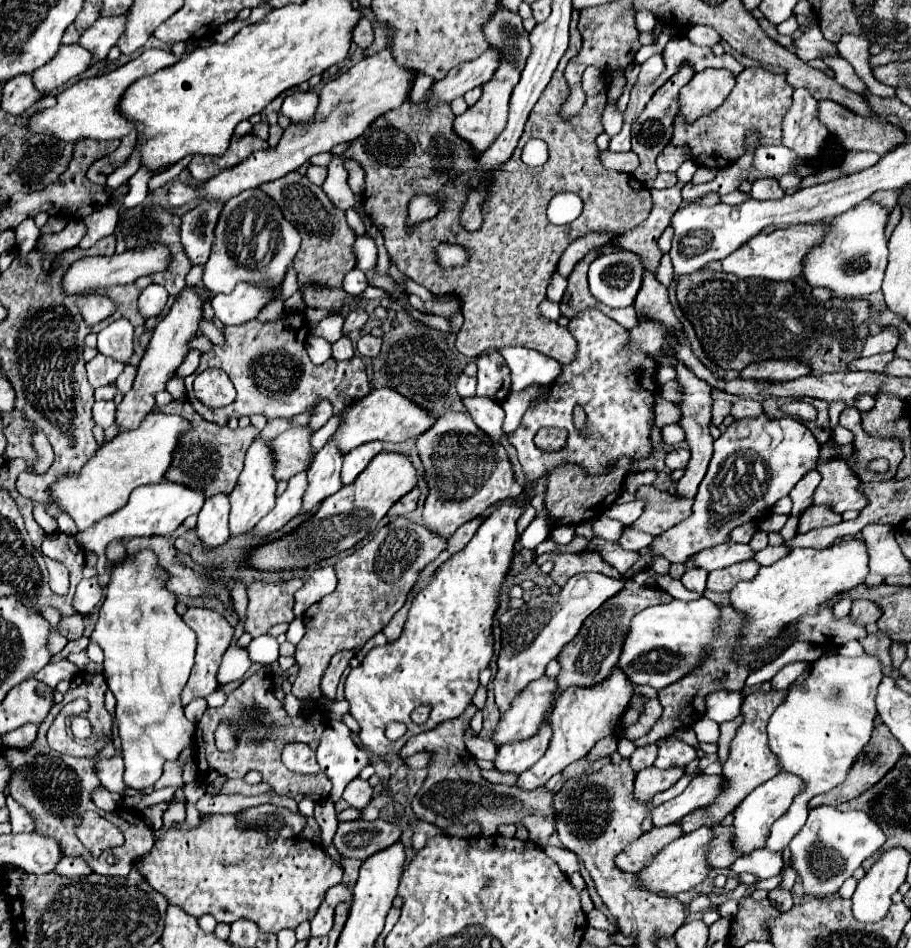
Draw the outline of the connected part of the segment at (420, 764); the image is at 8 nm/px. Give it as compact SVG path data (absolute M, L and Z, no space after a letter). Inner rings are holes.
M417 752L417 754L413 754L413 756L409 756L407 760L405 760L405 764L409 764L409 766L413 766L413 768L425 768L427 764L429 764L429 760L431 760L431 756L433 754L423 754L423 752Z

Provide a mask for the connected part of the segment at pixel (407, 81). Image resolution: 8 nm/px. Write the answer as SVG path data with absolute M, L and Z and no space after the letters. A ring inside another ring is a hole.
M385 48L373 56L365 56L361 62L357 62L345 74L327 82L321 88L319 114L315 116L315 122L311 122L311 126L289 126L275 148L267 148L267 150L251 154L251 158L247 158L247 162L233 166L233 170L223 170L221 174L217 174L215 178L211 178L209 182L205 182L199 188L191 188L181 182L171 184L169 186L171 206L181 206L197 196L205 198L205 200L227 202L229 198L233 198L235 194L241 194L243 190L259 188L265 182L277 180L277 178L285 176L287 172L297 170L313 154L331 152L333 146L337 146L341 142L355 140L371 126L371 122L375 118L383 116L389 110L399 108L405 102L405 98L409 96L409 92L413 88L415 78L417 78L417 72L397 64L391 48Z

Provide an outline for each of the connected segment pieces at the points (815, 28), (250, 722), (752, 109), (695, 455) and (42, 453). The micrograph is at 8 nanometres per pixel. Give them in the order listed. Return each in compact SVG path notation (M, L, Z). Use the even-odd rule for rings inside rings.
M817 22L809 24L809 30L801 38L795 40L795 46L797 46L797 56L801 60L805 60L805 62L809 62L813 58L821 58L823 60L825 56L839 56L837 46L823 38Z
M261 668L257 674L251 678L243 680L239 688L229 694L227 702L219 708L207 708L203 718L197 722L197 732L195 732L195 748L197 748L197 762L205 760L203 764L199 762L199 772L203 782L213 782L211 778L211 768L219 774L225 774L229 778L243 778L249 770L259 770L263 776L263 782L269 782L273 790L281 796L291 796L291 798L327 798L331 792L331 782L323 782L323 774L297 774L289 772L283 762L281 762L281 750L289 742L305 742L313 748L319 746L319 738L323 732L323 726L327 726L325 712L319 708L313 712L313 716L299 716L299 718L289 718L283 710L283 704L273 696L273 680L265 668ZM221 720L233 720L237 724L237 736L239 736L239 746L233 752L219 752L215 748L215 726Z
M745 68L737 76L737 84L727 100L709 116L701 116L695 122L675 118L675 132L671 146L689 148L689 160L709 170L723 170L743 156L743 132L747 126L756 126L763 133L763 142L768 145L781 144L781 124L793 104L793 88L785 82L783 74L773 74L765 68Z
M657 353L654 358L659 366L671 366L677 372L675 382L679 384L679 392L681 392L681 402L677 402L677 406L681 410L681 420L677 424L683 428L685 440L687 440L689 450L691 450L691 460L689 460L689 464L685 468L685 476L679 480L679 488L677 490L679 490L679 496L695 496L697 494L697 486L703 480L703 476L707 472L707 466L709 466L709 460L713 456L713 438L709 434L711 404L713 404L711 392L713 392L713 388L705 380L697 378L691 370L687 370L687 366L683 362L679 362L677 358L673 358L673 356L670 358L661 353Z
M35 432L35 436L32 436L31 440L32 445L38 455L36 464L34 465L34 467L31 467L31 469L35 473L46 472L54 460L54 453L51 444L47 442L47 438L45 438L45 440L41 440L41 438L45 438L45 436L43 436L41 432ZM39 440L41 440L43 444L41 444Z

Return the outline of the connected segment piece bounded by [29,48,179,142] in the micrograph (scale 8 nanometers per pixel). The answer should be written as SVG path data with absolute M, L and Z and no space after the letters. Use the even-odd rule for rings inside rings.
M149 48L141 56L137 56L135 60L119 66L113 72L107 72L107 74L95 76L95 78L87 78L87 80L79 80L71 88L67 88L65 92L61 92L57 96L57 106L37 112L31 118L29 128L31 128L31 132L53 134L53 136L57 136L57 138L61 138L65 142L73 142L73 140L79 140L79 138L95 138L95 140L123 138L123 136L139 130L139 124L125 118L121 114L121 110L119 110L119 102L121 102L125 90L135 80L139 80L143 76L149 76L149 74L155 74L161 68L173 66L177 60L179 58L169 50Z

